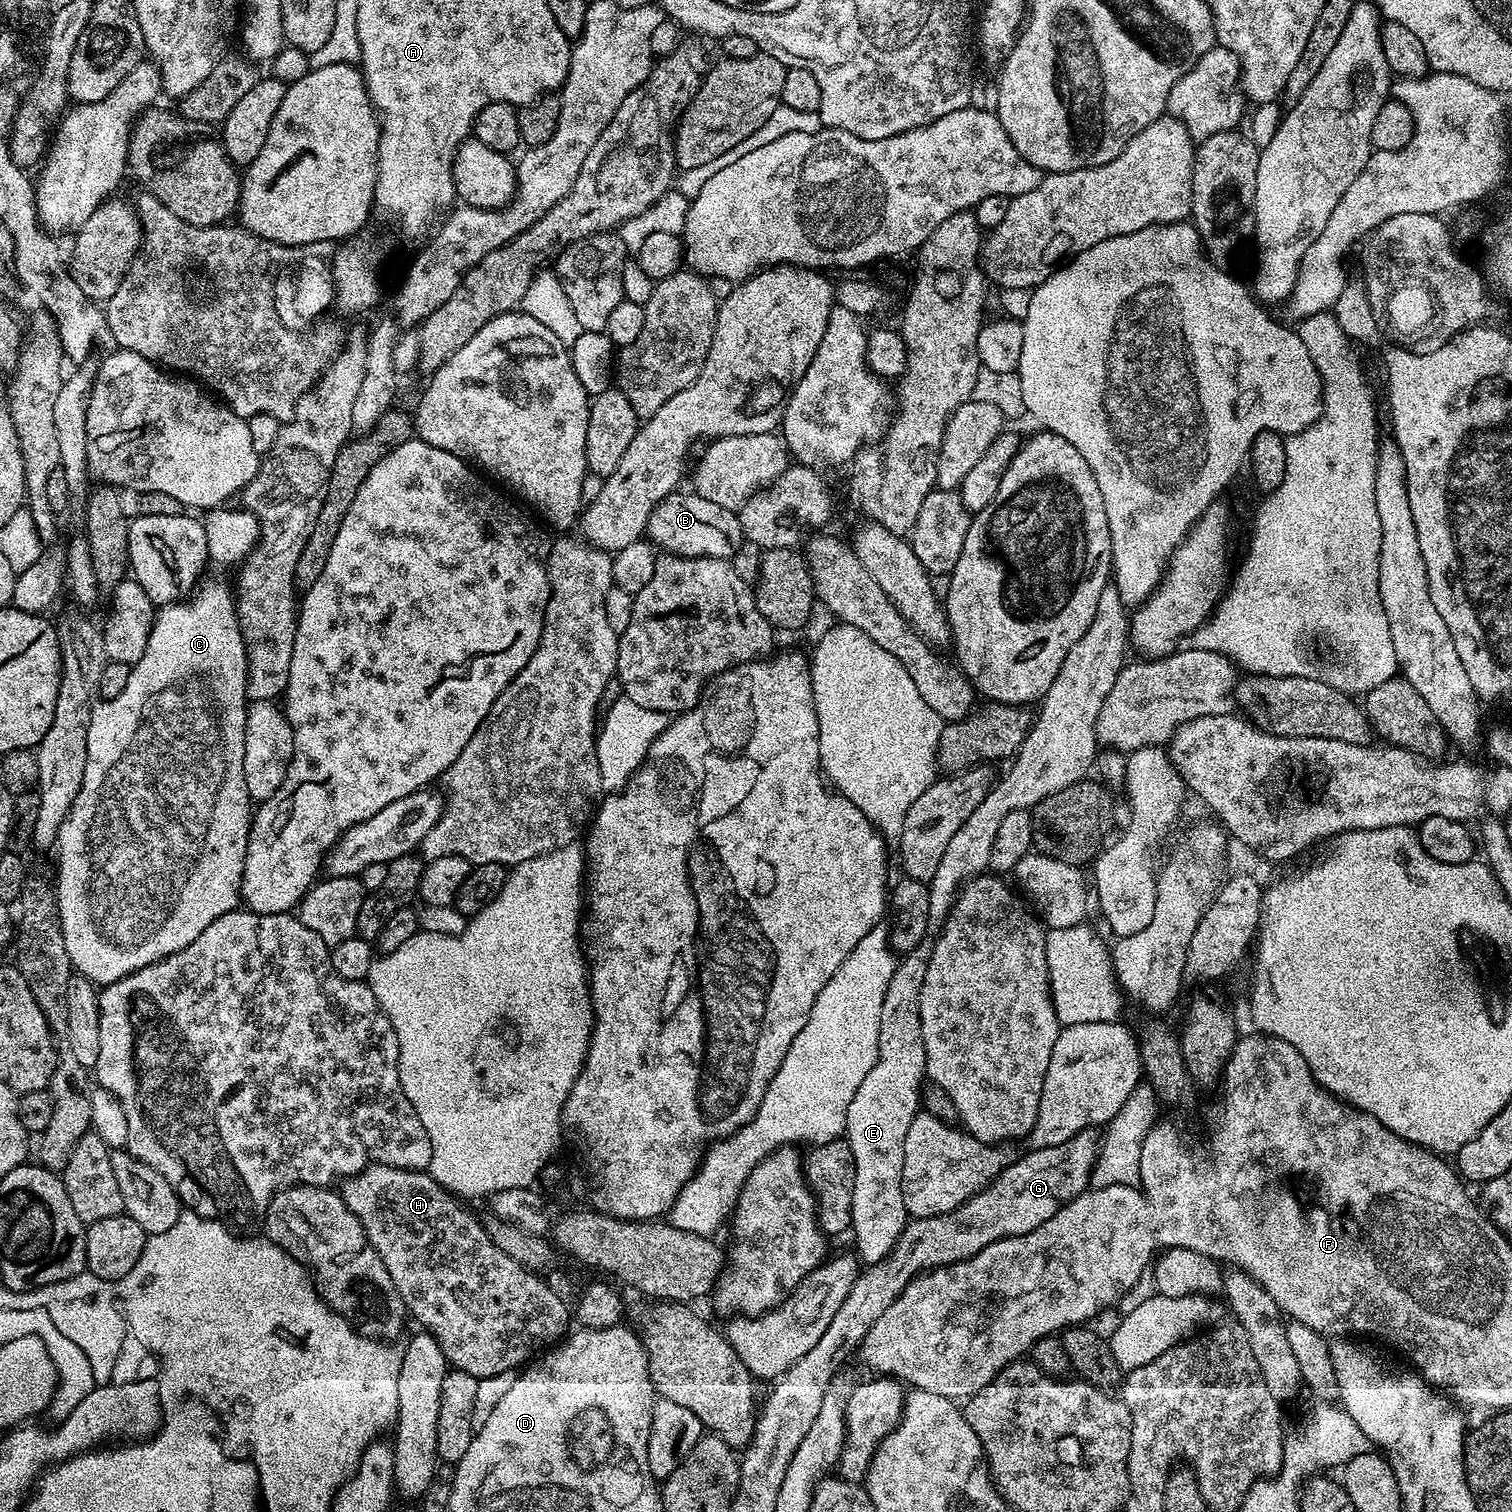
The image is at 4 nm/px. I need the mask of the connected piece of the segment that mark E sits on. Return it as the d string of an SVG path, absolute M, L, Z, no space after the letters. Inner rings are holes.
M920 954L905 955L897 963L894 974L890 978L890 986L886 986L886 998L882 998L876 1061L870 1074L862 1078L862 1086L858 1086L850 1102L844 1123L846 1139L854 1154L854 1202L850 1232L851 1235L856 1235L855 1255L865 1265L877 1264L892 1253L892 1247L899 1240L904 1225L910 1219L902 1198L903 1143L906 1141L906 1132L910 1129L911 1120L922 1108L920 1090L926 1076L924 1067L926 1056L920 1025L920 991L927 965L927 959Z

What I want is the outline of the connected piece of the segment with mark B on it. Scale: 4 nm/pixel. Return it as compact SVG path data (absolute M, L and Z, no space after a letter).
M677 490L667 496L648 519L646 536L657 549L674 556L709 556L728 560L743 543L744 535L739 515L731 508L718 506L718 502L697 496L695 491Z

